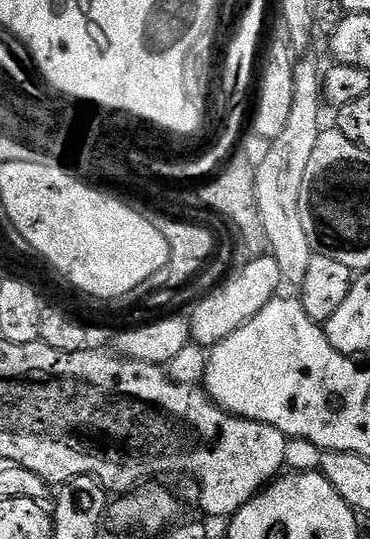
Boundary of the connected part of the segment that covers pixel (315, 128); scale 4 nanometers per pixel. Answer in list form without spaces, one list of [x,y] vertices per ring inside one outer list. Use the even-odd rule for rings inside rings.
[[[301,56],[293,67],[295,96],[291,96],[291,116],[283,132],[268,143],[269,151],[256,163],[255,200],[259,204],[259,216],[263,220],[263,232],[271,257],[279,264],[281,281],[286,287],[300,288],[307,280],[307,268],[314,252],[307,232],[303,232],[303,220],[299,216],[299,192],[303,188],[303,175],[307,172],[307,160],[315,152],[315,140],[319,140],[323,126],[321,110],[321,79],[323,66],[313,58]]]

